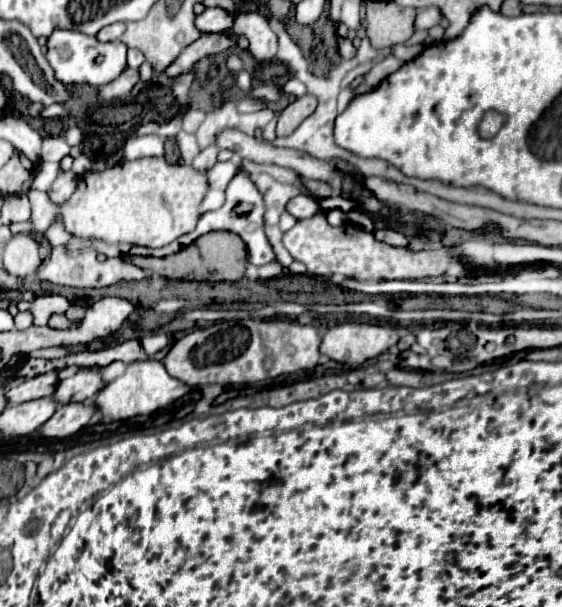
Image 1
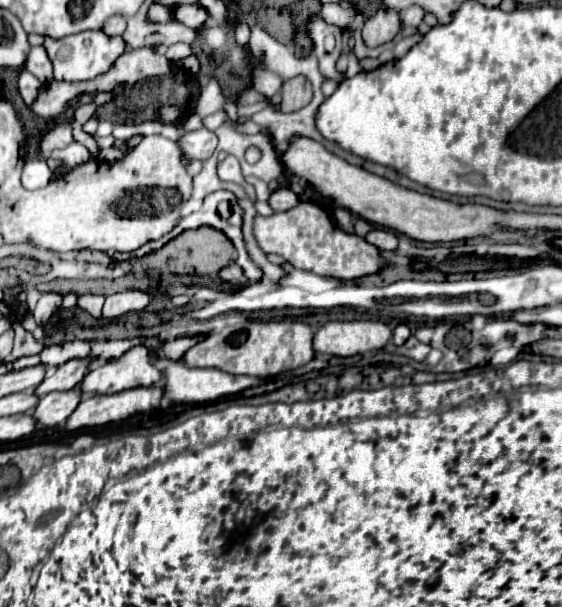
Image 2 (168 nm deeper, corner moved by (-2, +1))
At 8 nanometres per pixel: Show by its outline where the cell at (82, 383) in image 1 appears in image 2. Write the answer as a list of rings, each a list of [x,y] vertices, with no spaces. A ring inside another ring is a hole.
[[[136,346],[118,360],[108,360],[88,372],[78,384],[82,394],[116,394],[136,386],[152,386],[162,378],[152,364],[152,354],[146,346]]]

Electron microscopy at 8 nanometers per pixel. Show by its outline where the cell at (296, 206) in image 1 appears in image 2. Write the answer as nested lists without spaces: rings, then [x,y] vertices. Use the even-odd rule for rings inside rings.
[[[278,188],[272,196],[270,196],[270,206],[276,210],[276,212],[284,212],[284,210],[290,210],[294,206],[298,206],[298,196],[290,190],[290,188]]]

